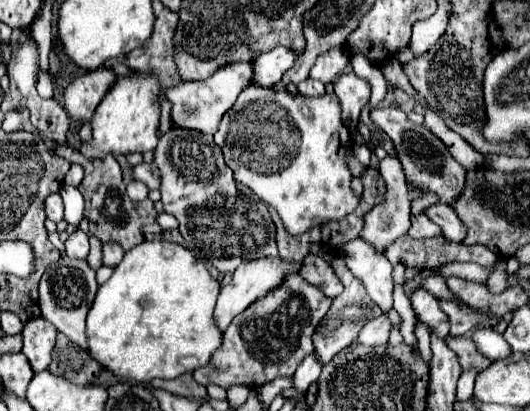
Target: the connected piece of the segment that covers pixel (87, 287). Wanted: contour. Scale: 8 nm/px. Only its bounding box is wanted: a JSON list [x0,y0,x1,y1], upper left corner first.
[38,257,98,349]

